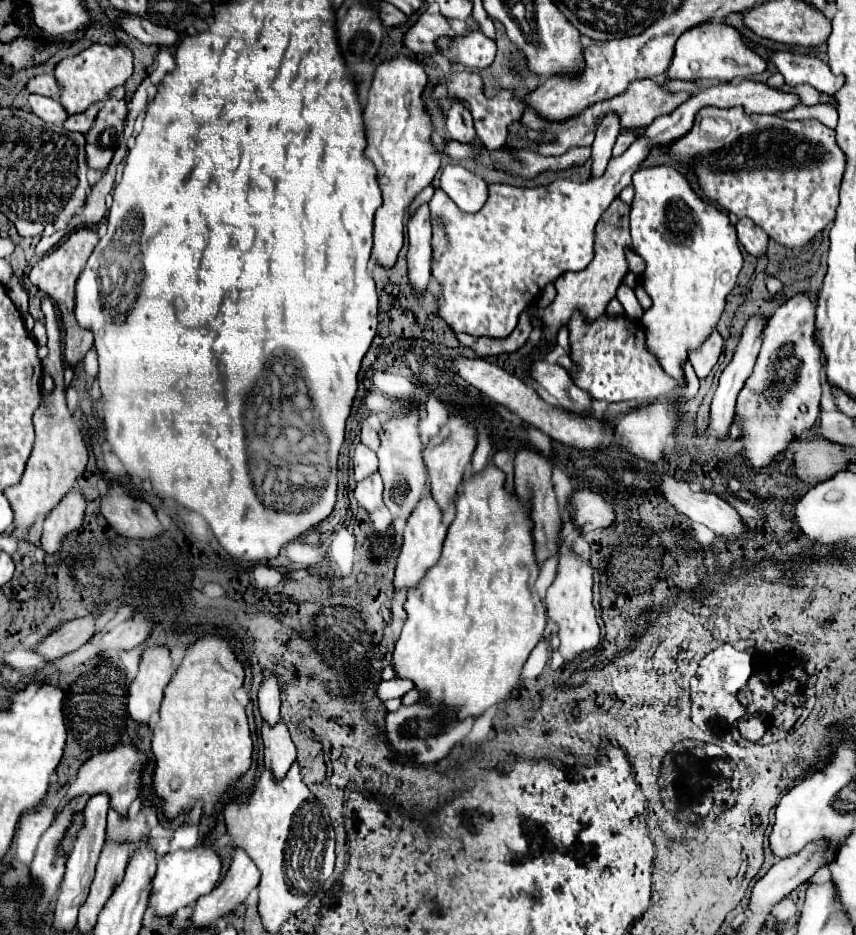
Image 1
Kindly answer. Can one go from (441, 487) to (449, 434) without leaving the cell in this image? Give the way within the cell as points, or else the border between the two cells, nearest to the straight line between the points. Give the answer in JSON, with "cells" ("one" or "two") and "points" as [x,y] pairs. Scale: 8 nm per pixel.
{"cells":"one","points":[[450,462]]}

